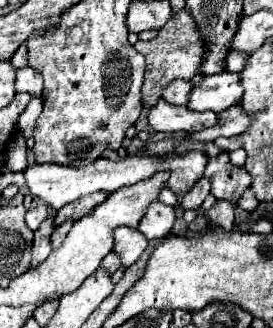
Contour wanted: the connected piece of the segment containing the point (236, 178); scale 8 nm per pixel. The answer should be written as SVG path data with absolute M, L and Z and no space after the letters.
M227 152L209 158L205 176L211 182L211 194L219 200L231 200L233 204L241 198L243 190L251 186L249 172L245 168L233 166Z

